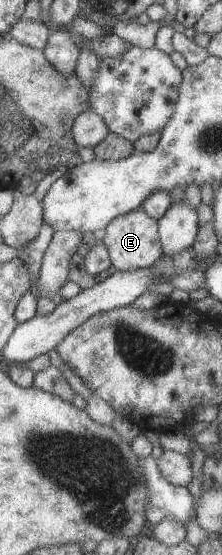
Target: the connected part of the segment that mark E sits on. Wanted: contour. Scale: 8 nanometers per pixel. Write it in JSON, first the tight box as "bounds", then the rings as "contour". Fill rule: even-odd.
{"bounds":[103,209,163,272],"contour":[[[142,209],[119,215],[104,228],[103,244],[106,246],[111,264],[121,272],[150,267],[163,251],[157,234],[157,220],[148,217]]]}

